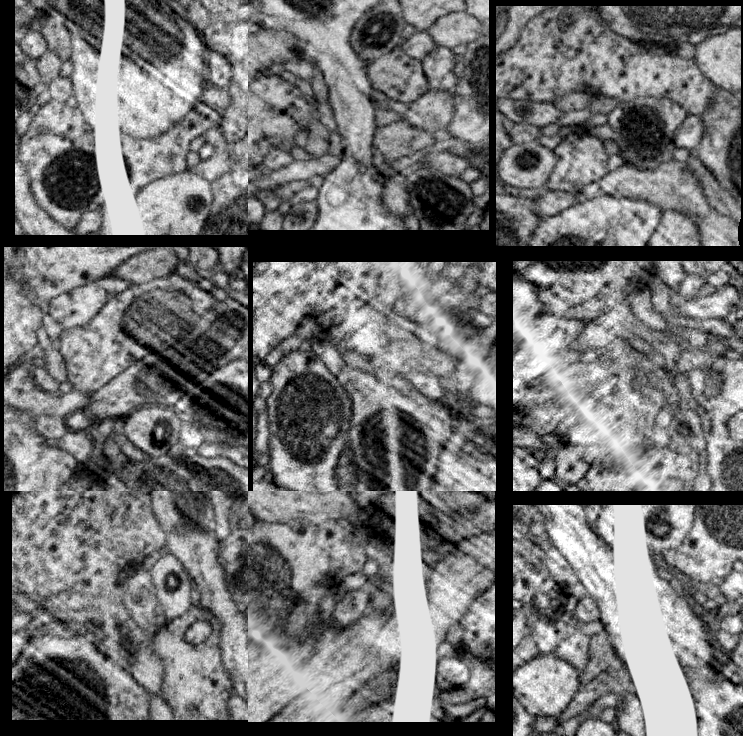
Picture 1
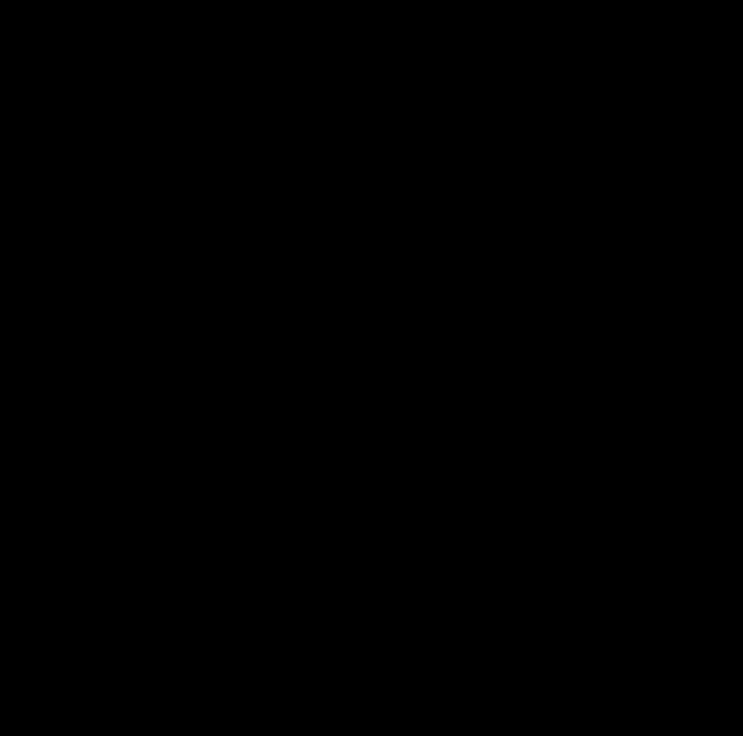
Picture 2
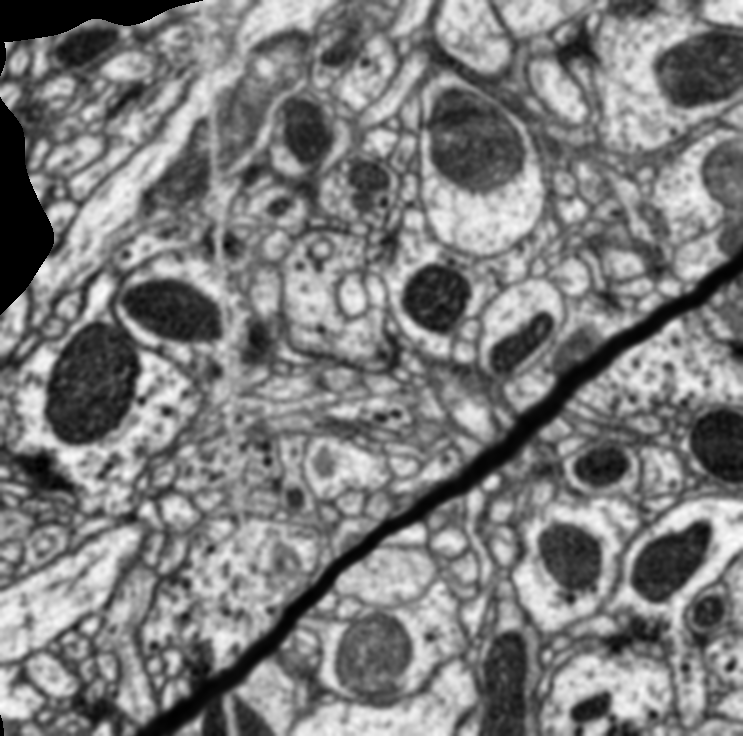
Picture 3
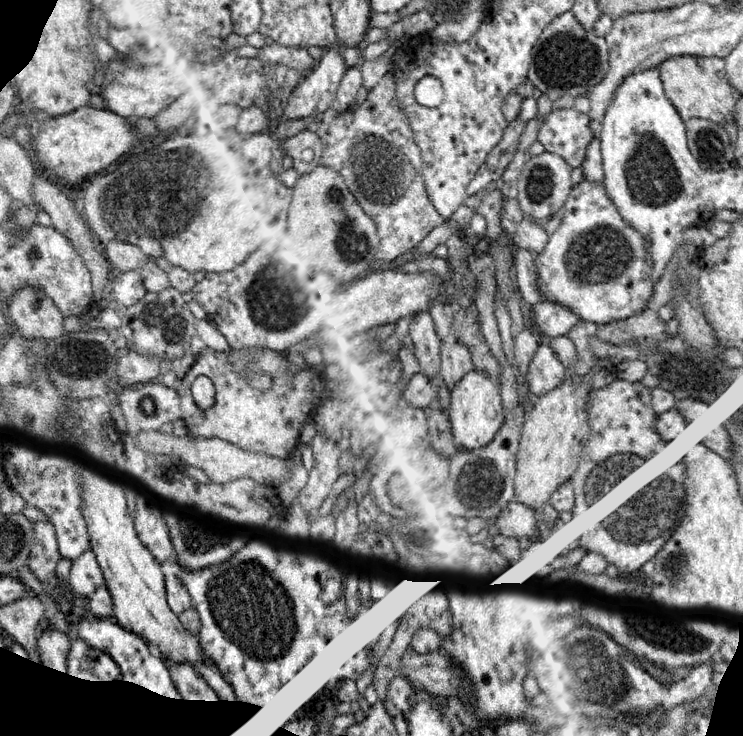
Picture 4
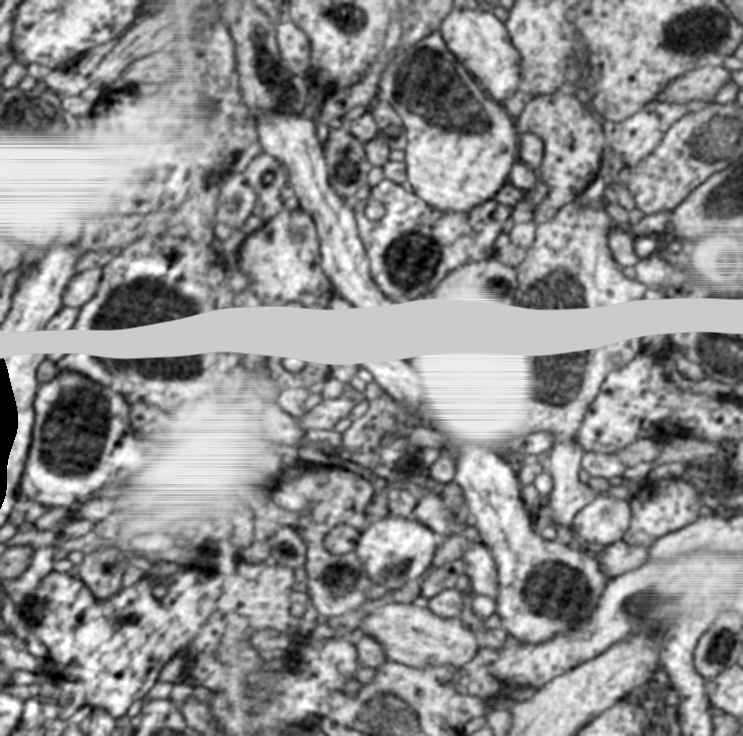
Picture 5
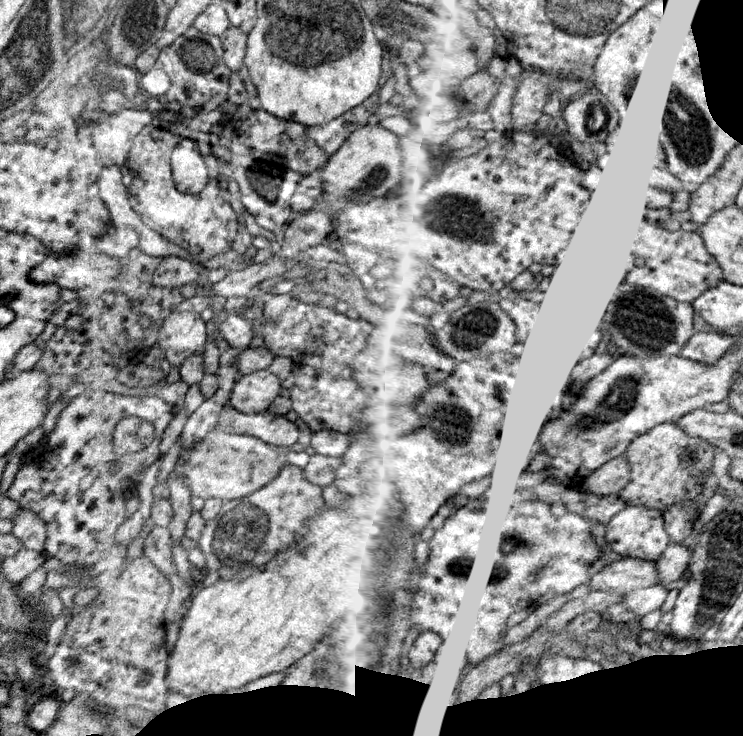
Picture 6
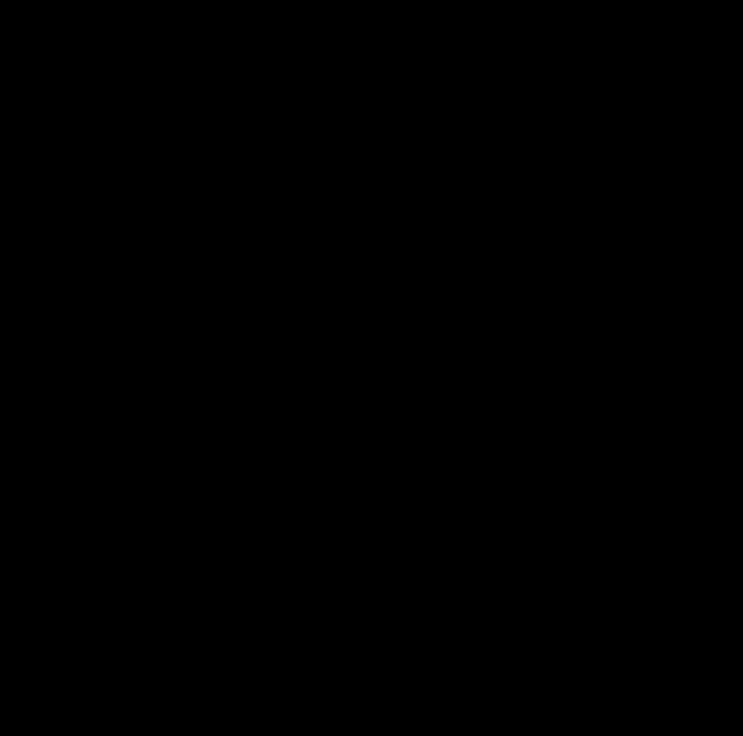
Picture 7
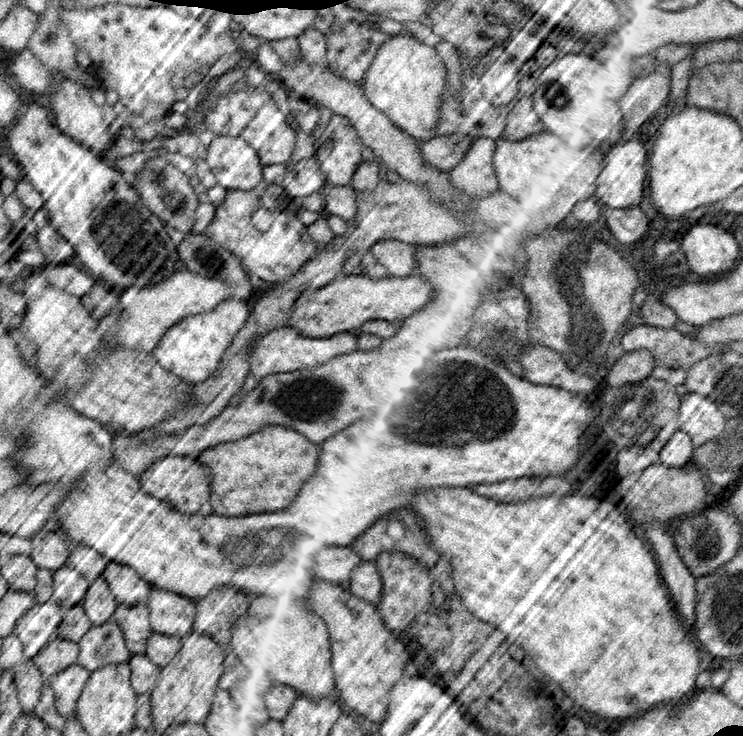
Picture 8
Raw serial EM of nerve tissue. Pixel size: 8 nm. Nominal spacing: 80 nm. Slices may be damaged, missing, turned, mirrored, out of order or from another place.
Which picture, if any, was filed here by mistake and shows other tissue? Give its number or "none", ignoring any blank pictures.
8

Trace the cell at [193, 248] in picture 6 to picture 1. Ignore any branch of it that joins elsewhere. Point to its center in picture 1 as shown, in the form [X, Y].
[197, 687]

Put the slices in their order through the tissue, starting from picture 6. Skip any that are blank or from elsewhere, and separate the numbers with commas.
6, 3, 4, 1, 5

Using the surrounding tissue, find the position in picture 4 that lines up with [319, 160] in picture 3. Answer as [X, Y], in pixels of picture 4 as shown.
[122, 359]

